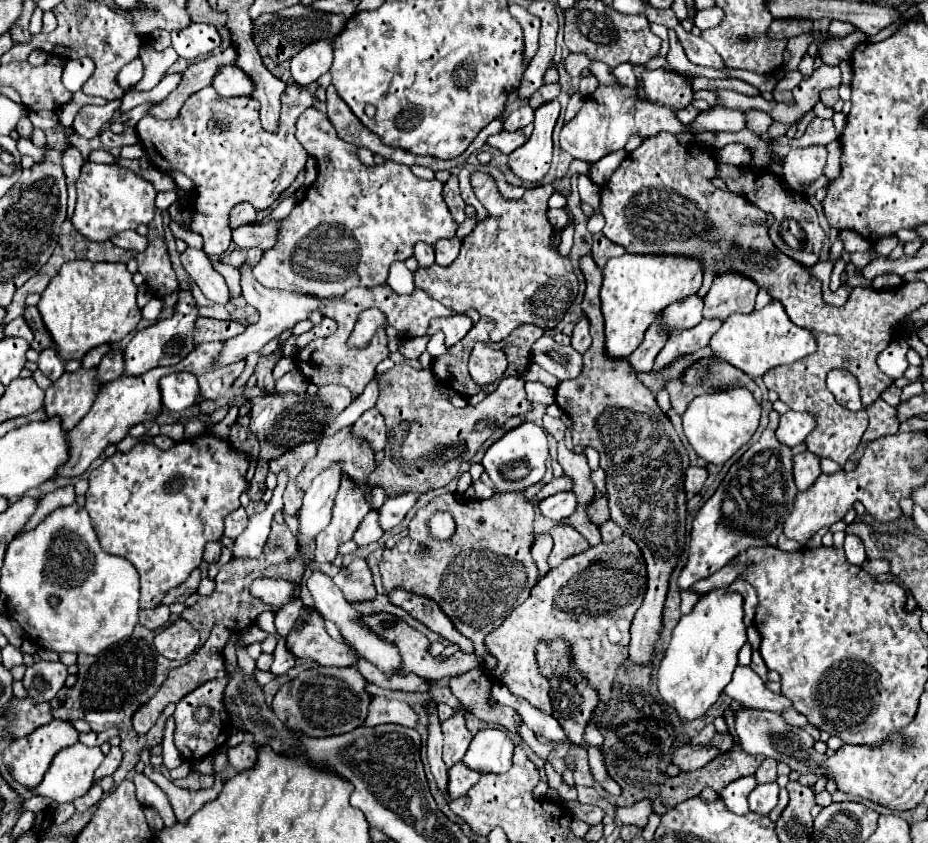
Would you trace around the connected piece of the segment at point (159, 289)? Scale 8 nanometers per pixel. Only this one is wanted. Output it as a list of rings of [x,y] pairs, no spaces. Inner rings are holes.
[[[149,241],[145,253],[133,255],[139,263],[139,271],[145,275],[149,289],[155,295],[169,295],[179,291],[179,279],[171,267],[167,247],[163,241]]]

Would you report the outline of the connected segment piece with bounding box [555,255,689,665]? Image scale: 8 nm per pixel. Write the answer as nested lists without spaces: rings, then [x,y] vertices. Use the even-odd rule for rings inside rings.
[[[587,255],[581,259],[581,271],[587,279],[583,311],[591,321],[593,345],[583,355],[583,371],[577,379],[563,381],[557,387],[555,403],[573,421],[571,435],[575,445],[593,447],[601,455],[601,467],[607,475],[607,497],[611,521],[617,523],[643,551],[647,563],[647,593],[631,625],[629,661],[649,665],[655,657],[655,645],[663,629],[665,595],[669,577],[685,551],[687,497],[683,489],[689,455],[673,429],[671,419],[659,409],[653,393],[629,371],[629,359],[609,359],[605,355],[605,321],[601,315],[601,269]]]

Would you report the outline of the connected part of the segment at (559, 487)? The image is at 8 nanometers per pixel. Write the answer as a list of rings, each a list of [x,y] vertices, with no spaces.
[[[561,475],[557,479],[553,479],[551,483],[547,483],[539,493],[537,493],[537,499],[545,499],[553,493],[559,493],[559,491],[569,491],[573,487],[573,481],[567,477],[567,475]]]

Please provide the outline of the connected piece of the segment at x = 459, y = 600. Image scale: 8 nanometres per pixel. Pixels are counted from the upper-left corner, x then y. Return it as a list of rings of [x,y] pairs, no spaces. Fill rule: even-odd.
[[[443,493],[417,509],[409,521],[409,535],[393,549],[387,549],[379,569],[383,587],[403,587],[417,595],[435,599],[451,617],[455,627],[473,641],[481,669],[495,665],[485,647],[485,637],[497,629],[525,599],[541,579],[531,557],[533,545],[533,505],[523,493],[501,493],[491,499],[461,499],[455,493]],[[437,511],[455,513],[455,533],[447,541],[427,537],[427,521]],[[419,545],[429,545],[429,555],[419,555]]]

